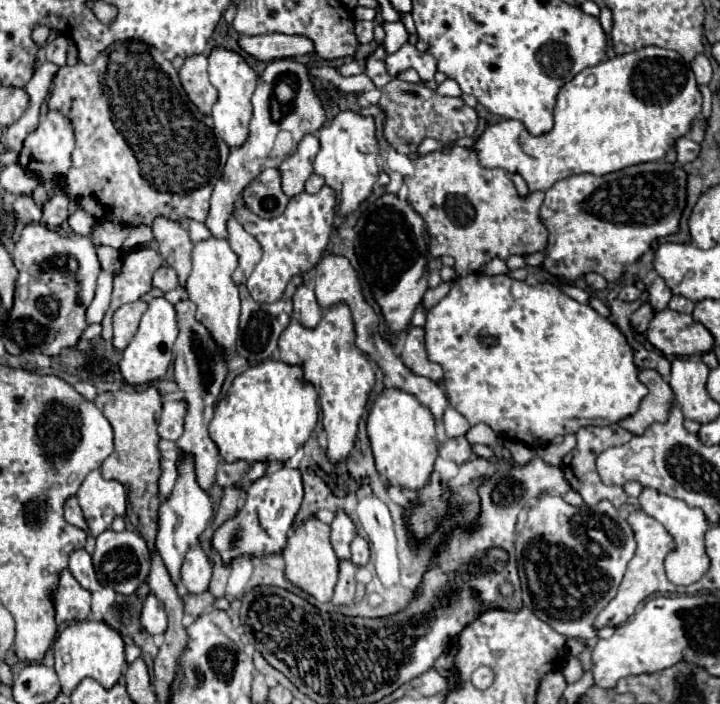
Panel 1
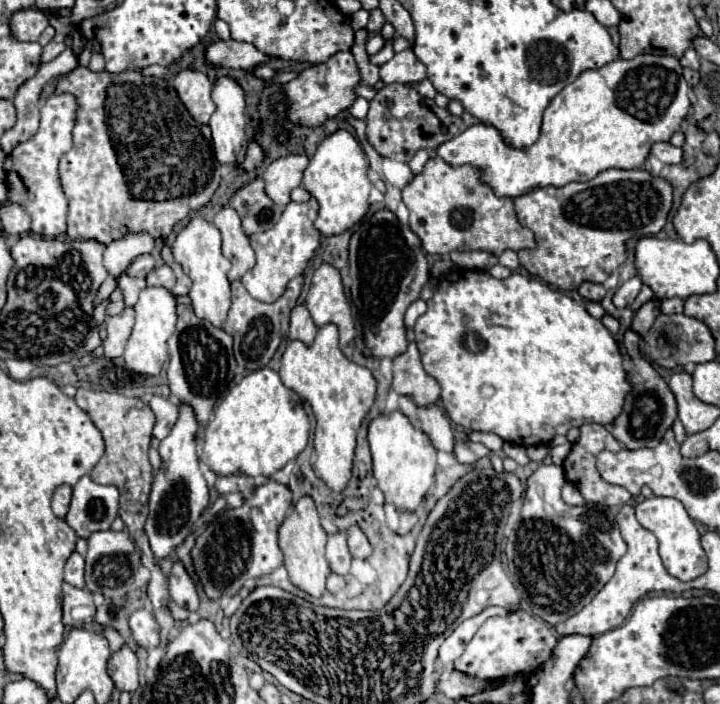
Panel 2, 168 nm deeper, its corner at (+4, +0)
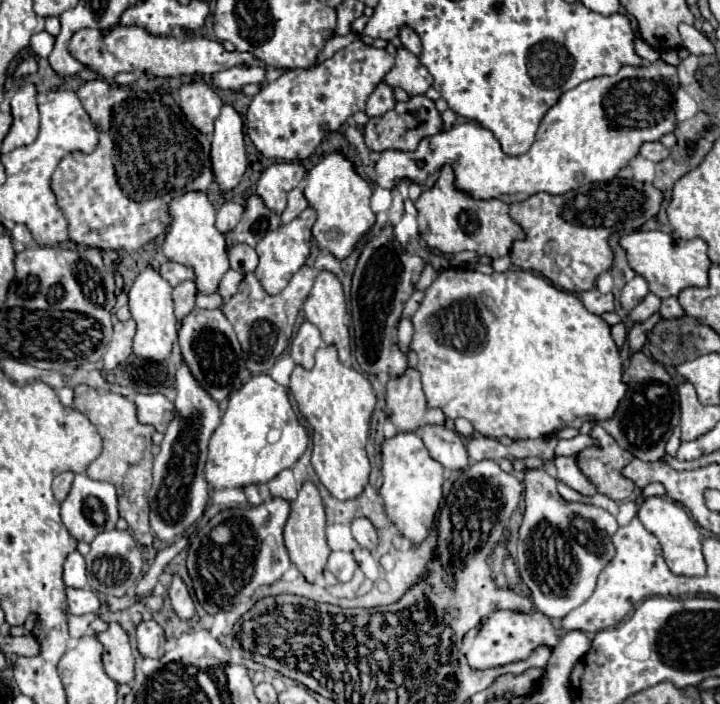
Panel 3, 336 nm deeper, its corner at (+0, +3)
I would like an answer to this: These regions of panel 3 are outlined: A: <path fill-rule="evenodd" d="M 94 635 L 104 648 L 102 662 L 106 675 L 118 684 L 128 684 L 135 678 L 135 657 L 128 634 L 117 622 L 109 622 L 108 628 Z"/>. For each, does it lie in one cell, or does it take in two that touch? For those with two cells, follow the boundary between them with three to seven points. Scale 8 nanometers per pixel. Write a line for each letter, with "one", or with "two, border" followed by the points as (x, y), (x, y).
A: one

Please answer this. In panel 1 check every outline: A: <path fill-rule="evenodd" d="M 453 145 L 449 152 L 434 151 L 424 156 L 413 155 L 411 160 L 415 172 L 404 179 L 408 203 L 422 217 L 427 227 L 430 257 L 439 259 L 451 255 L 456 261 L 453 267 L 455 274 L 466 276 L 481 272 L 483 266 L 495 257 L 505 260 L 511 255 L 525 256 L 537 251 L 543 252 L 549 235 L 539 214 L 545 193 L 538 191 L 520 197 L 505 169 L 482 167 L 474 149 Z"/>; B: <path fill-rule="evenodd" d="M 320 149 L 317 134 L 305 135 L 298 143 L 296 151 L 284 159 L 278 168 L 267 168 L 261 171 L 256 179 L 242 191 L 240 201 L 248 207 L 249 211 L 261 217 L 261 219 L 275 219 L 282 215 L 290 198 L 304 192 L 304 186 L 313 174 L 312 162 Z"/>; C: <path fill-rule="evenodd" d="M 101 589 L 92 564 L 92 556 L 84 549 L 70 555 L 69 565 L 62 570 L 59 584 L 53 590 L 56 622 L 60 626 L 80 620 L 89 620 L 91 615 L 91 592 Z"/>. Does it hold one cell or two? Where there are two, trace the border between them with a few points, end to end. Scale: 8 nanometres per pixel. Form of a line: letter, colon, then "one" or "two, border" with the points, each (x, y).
A: one
B: two, border (278, 168), (281, 190), (289, 198)
C: two, border (67, 567), (69, 572), (90, 592)

